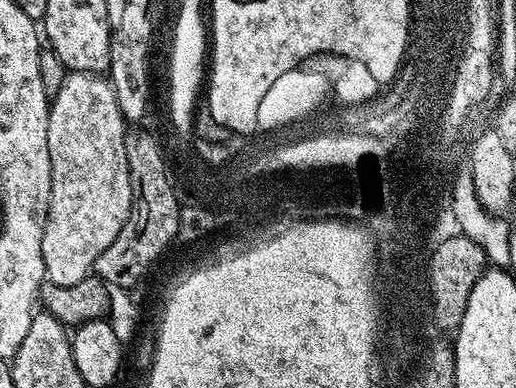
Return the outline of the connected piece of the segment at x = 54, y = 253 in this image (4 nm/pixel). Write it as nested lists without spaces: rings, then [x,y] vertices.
[[[66,75],[49,105],[47,150],[51,154],[51,202],[43,230],[43,266],[49,284],[66,288],[90,279],[103,250],[119,238],[119,230],[129,221],[133,205],[127,121],[104,75]]]

